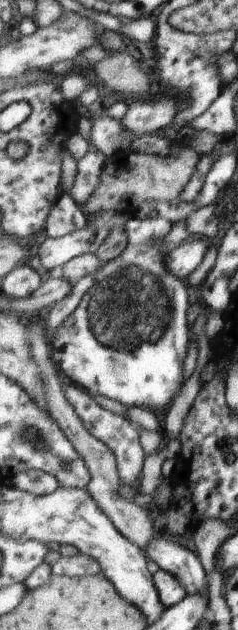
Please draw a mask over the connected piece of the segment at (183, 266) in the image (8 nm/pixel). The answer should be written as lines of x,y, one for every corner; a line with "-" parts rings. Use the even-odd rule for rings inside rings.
195,237
195,241
189,241
189,243
185,243
185,245
181,244
180,246
173,247
171,249
171,254
166,257
166,263
171,265
174,274
179,276
182,280
187,281
189,275
201,267
207,249
209,249
207,241
199,241
199,237

